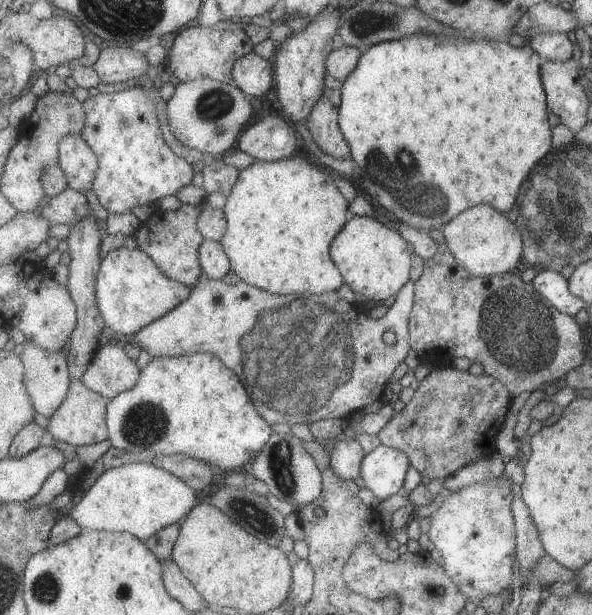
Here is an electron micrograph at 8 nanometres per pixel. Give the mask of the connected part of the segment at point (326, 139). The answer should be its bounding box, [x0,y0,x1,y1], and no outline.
[305,87,350,159]

